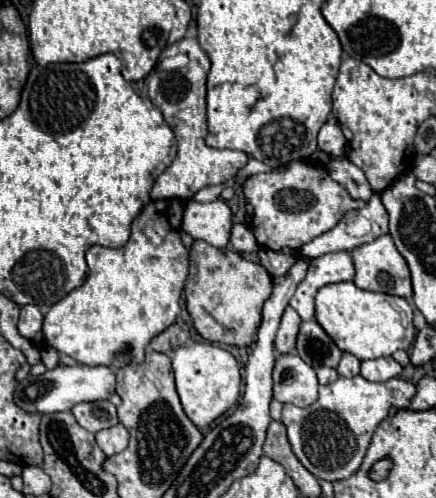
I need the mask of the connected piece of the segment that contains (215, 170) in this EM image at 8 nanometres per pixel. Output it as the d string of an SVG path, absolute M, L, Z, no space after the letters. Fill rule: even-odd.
M182 39L168 47L162 57L176 55L176 53L186 53L190 57L190 63L182 67L182 75L178 81L172 81L172 87L162 87L154 99L154 105L162 111L166 123L176 135L178 141L178 153L172 165L156 179L150 195L152 199L190 199L194 197L196 191L202 187L212 187L212 185L222 185L230 181L246 163L248 155L242 151L230 151L230 149L212 149L204 143L207 132L206 117L206 80L210 71L210 59L208 55L200 49L196 39Z

